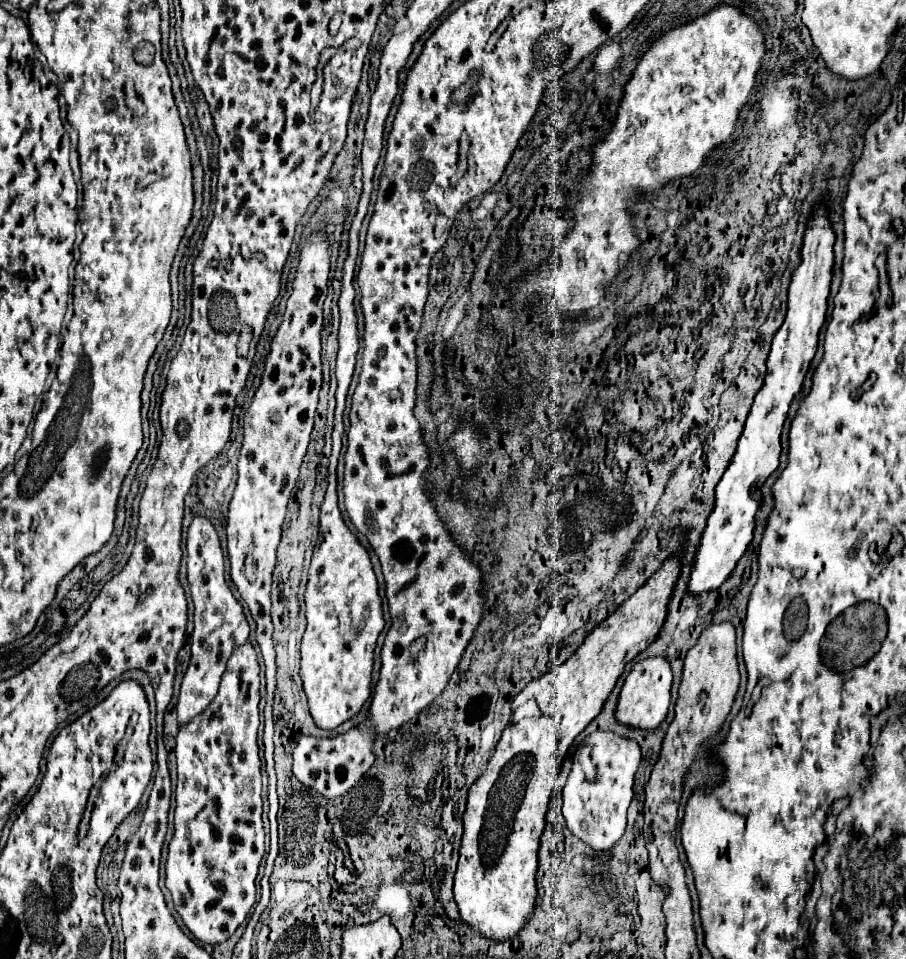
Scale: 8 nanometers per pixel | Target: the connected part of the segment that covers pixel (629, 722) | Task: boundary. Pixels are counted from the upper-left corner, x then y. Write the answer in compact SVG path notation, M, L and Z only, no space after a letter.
M654 656L654 658L646 658L642 662L638 662L632 668L632 672L628 674L628 678L622 686L622 692L620 692L618 708L616 708L618 722L624 726L644 728L644 730L658 728L668 714L670 686L672 686L672 670L670 670L668 658Z

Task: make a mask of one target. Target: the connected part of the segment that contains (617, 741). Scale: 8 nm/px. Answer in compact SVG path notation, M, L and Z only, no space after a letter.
M594 732L588 736L592 746L590 758L596 766L596 780L586 780L582 766L574 760L572 772L564 786L564 818L568 830L596 852L610 850L626 830L626 810L632 800L636 768L642 762L642 750L634 740L616 738L610 732Z

